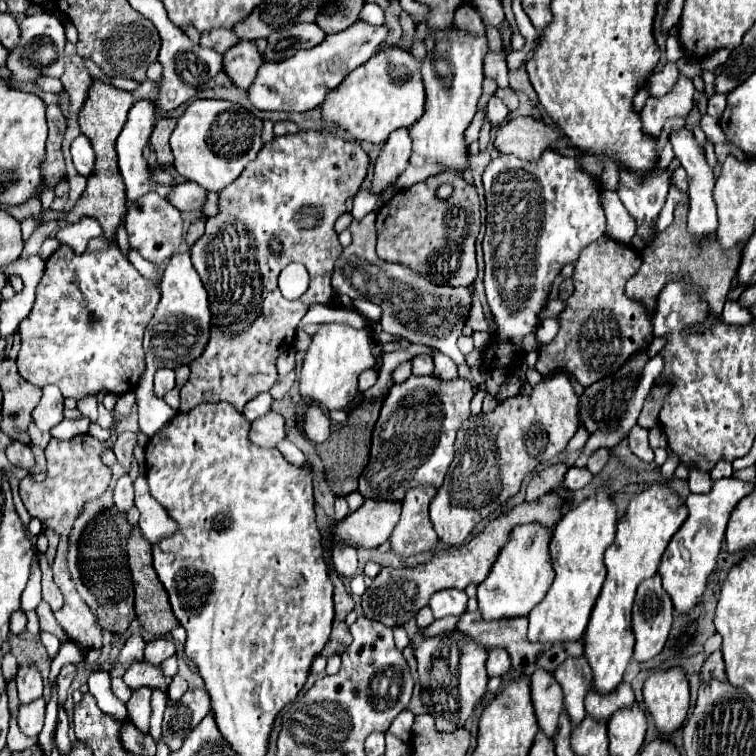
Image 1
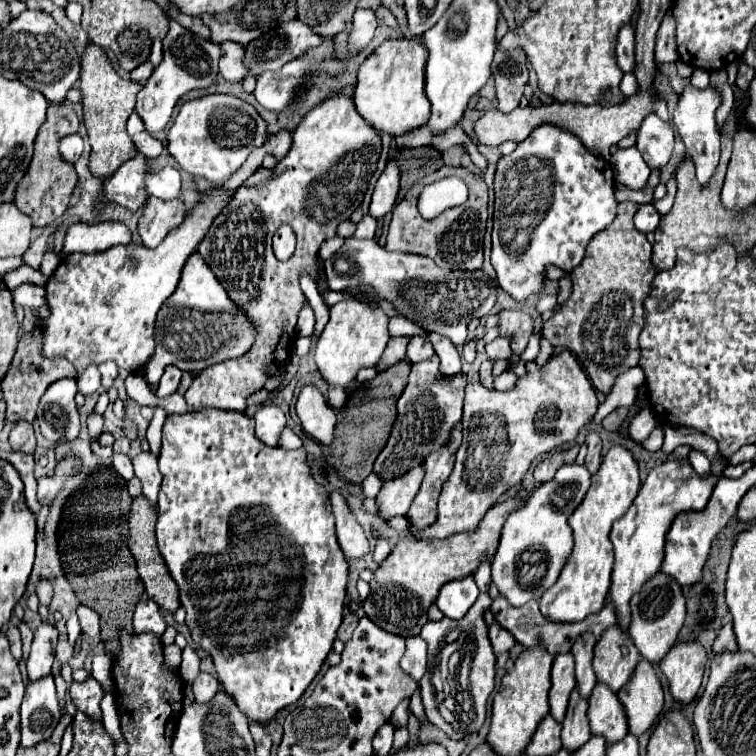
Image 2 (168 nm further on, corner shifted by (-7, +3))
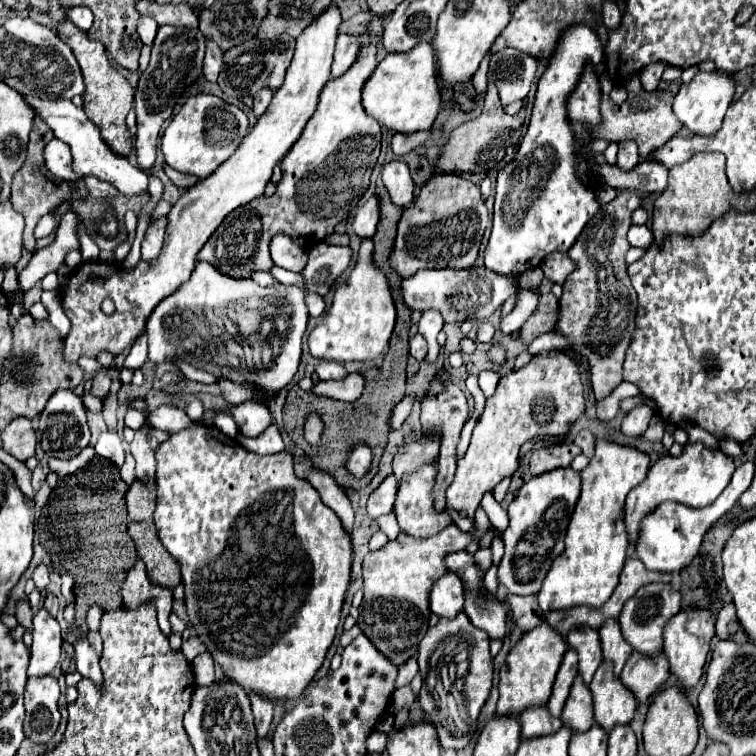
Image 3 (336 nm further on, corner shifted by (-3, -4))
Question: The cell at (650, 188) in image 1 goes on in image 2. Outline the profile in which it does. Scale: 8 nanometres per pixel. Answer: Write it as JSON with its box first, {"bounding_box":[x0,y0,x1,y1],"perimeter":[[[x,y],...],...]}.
{"bounding_box":[610,147,650,191],"perimeter":[[[636,147],[618,149],[610,159],[610,167],[614,171],[616,183],[626,185],[634,191],[646,189],[646,183],[650,177],[650,167],[644,163],[644,159],[642,159],[640,151],[636,151]]]}

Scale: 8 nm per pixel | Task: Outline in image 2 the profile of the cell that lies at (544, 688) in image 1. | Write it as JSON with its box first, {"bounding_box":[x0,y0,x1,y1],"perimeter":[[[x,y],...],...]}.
{"bounding_box":[550,655,576,723],"perimeter":[[[556,655],[554,663],[552,663],[552,687],[550,687],[550,715],[562,723],[564,713],[568,709],[568,697],[572,693],[572,689],[576,687],[576,679],[574,679],[574,663],[572,663],[572,655]]]}

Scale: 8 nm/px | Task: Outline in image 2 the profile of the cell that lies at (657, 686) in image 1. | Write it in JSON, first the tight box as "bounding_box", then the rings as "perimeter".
{"bounding_box":[660,643,706,705],"perimeter":[[[678,643],[660,661],[660,671],[668,681],[674,701],[688,705],[694,701],[704,675],[706,651],[698,643]]]}

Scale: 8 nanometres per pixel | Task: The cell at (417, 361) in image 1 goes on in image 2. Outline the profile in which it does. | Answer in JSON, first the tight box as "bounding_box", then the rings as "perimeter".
{"bounding_box":[408,337,434,363],"perimeter":[[[414,337],[408,345],[408,357],[412,363],[420,363],[420,361],[426,361],[426,359],[432,359],[434,357],[434,349],[432,345],[422,339],[422,337]]]}

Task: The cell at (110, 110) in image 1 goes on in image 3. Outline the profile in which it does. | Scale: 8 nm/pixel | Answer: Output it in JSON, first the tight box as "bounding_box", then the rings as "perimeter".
{"bounding_box":[56,20,134,156],"perimeter":[[[64,20],[56,28],[56,34],[72,48],[72,52],[82,68],[82,76],[84,76],[84,84],[86,84],[84,112],[88,114],[88,120],[92,120],[100,128],[100,136],[104,138],[104,142],[108,144],[108,148],[112,152],[116,152],[120,156],[128,156],[132,150],[132,138],[130,138],[130,132],[126,126],[126,114],[134,106],[134,88],[130,86],[126,76],[122,76],[120,72],[116,72],[112,68],[102,42],[90,40],[88,34],[84,30],[76,28],[70,20]]]}

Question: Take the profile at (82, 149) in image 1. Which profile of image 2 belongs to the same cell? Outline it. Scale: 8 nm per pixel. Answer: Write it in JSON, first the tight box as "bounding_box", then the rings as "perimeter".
{"bounding_box":[60,133,84,163],"perimeter":[[[78,133],[64,137],[62,143],[60,143],[60,155],[64,159],[68,159],[70,163],[74,163],[82,155],[82,151],[84,151],[84,141],[82,141],[82,137]]]}

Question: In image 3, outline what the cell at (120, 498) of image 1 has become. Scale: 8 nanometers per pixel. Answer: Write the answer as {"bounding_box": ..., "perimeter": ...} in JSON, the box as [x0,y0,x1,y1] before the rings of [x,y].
{"bounding_box":[94,432,124,466],"perimeter":[[[102,432],[94,448],[98,456],[116,462],[116,466],[124,464],[124,446],[122,446],[122,438],[116,432]]]}

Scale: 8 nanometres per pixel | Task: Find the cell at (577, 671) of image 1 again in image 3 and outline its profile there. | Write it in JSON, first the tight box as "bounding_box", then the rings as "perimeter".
{"bounding_box":[568,626,602,684],"perimeter":[[[578,626],[568,632],[568,644],[578,652],[580,658],[580,676],[586,684],[590,684],[596,668],[602,662],[602,648],[600,648],[600,636],[590,626]]]}

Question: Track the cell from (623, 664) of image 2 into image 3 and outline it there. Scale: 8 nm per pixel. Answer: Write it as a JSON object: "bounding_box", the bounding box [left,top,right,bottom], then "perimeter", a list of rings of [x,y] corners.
{"bounding_box":[598,618,632,676],"perimeter":[[[606,618],[604,626],[598,632],[600,632],[600,640],[602,640],[604,660],[612,660],[614,674],[620,676],[620,670],[624,668],[628,656],[632,654],[632,646],[628,646],[628,642],[624,640],[624,636],[620,632],[620,624],[616,618]]]}

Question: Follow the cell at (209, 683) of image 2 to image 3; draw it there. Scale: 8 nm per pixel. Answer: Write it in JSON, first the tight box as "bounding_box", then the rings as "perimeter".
{"bounding_box":[192,652,214,686],"perimeter":[[[208,652],[198,654],[192,660],[192,668],[194,668],[194,674],[196,674],[196,684],[198,686],[214,682],[214,660],[212,660],[212,656]]]}

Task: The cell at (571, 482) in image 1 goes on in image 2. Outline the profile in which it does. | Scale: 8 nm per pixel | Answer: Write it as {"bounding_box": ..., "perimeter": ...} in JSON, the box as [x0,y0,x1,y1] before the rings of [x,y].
{"bounding_box":[492,465,592,607],"perimeter":[[[562,465],[554,479],[538,485],[526,505],[520,511],[514,511],[504,523],[500,547],[492,561],[492,583],[512,607],[522,607],[532,599],[540,599],[544,591],[558,581],[560,571],[572,553],[568,517],[588,493],[590,477],[592,475],[584,465]]]}

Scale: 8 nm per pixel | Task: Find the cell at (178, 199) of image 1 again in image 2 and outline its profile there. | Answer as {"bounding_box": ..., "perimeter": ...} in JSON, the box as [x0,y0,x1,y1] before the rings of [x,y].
{"bounding_box":[148,167,182,199],"perimeter":[[[164,167],[162,171],[154,173],[152,179],[148,179],[148,195],[160,197],[160,199],[178,199],[182,189],[180,173],[174,171],[172,167]]]}

